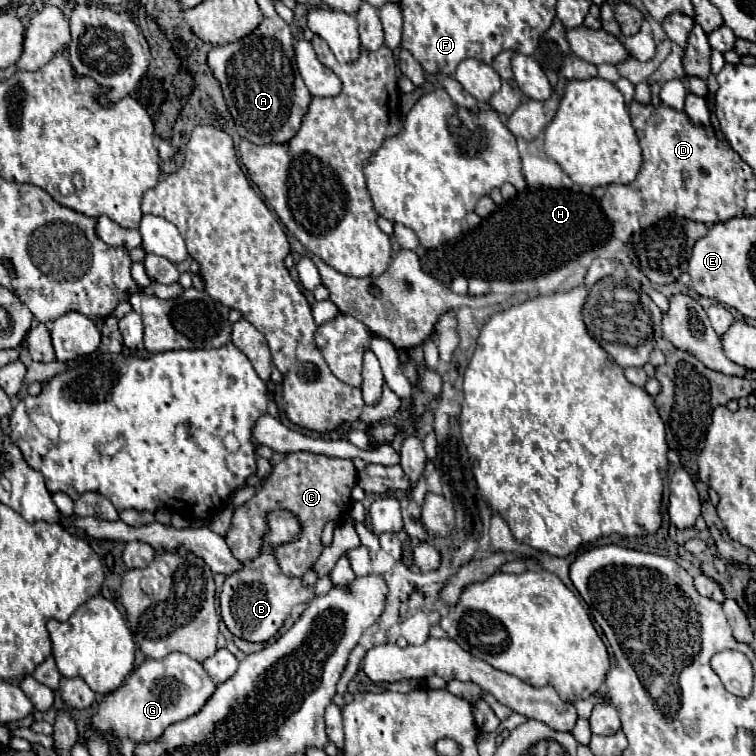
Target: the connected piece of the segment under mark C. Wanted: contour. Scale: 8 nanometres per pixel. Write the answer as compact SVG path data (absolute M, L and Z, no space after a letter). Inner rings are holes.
M288 453L278 465L274 465L272 473L266 477L264 485L260 491L242 507L234 511L232 525L228 529L228 535L224 537L232 555L240 559L240 563L246 563L254 559L260 553L260 539L262 533L266 531L266 513L272 509L288 509L296 513L296 517L302 523L302 535L294 543L286 543L276 549L276 557L280 563L280 569L286 575L292 577L302 577L308 569L312 569L312 563L320 557L322 543L322 527L326 521L336 521L342 523L344 515L348 513L346 509L350 507L350 489L356 483L356 467L352 465L350 459L336 459L336 457L326 457L326 455L316 455L316 453Z

